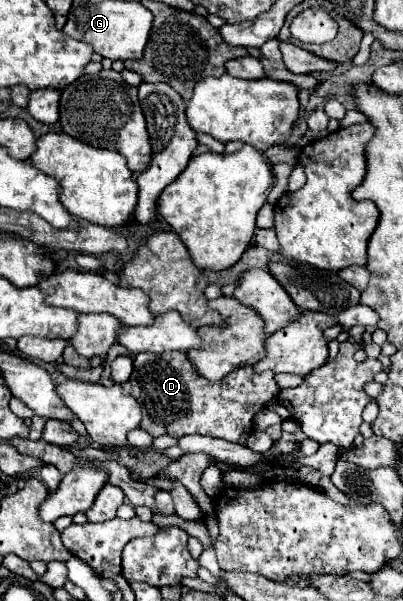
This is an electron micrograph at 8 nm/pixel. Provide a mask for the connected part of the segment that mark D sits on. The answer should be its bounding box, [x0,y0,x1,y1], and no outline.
[130,352,280,446]

